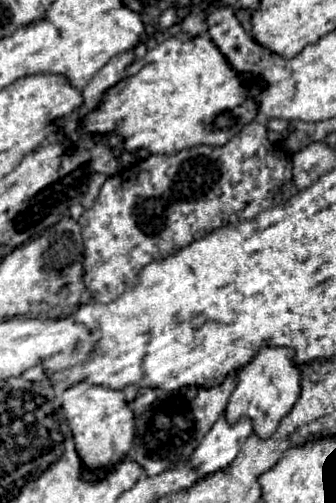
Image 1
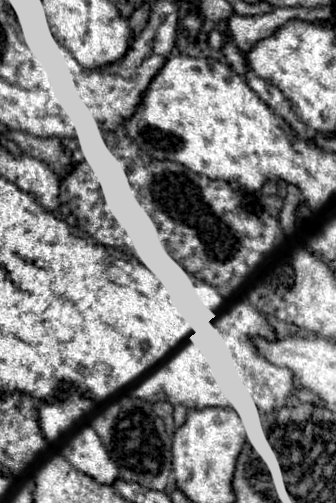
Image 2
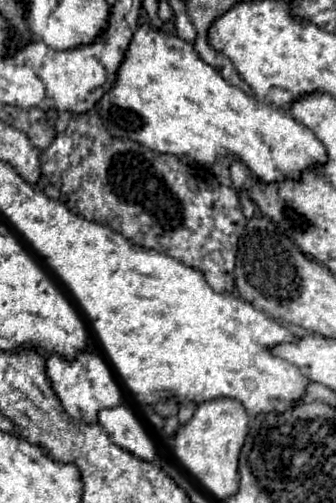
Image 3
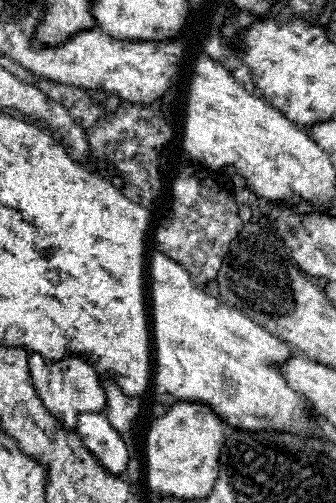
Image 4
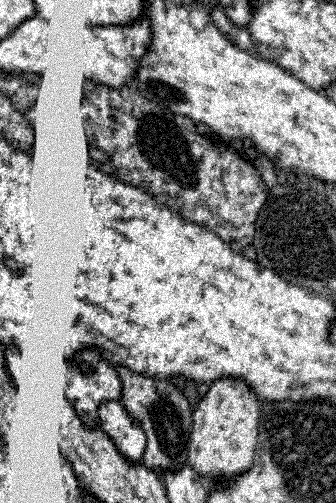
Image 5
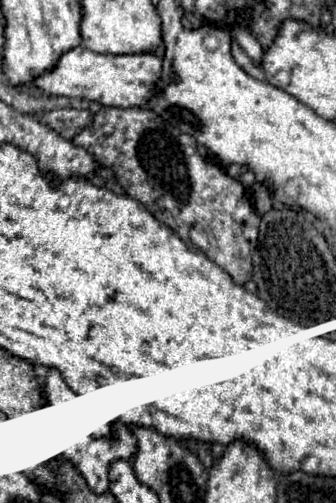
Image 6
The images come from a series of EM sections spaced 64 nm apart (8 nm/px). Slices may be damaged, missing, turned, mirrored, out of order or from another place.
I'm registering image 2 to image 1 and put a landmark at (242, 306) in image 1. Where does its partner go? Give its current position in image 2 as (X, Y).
(101, 331)

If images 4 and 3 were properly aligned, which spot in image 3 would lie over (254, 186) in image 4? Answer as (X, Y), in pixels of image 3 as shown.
(251, 179)

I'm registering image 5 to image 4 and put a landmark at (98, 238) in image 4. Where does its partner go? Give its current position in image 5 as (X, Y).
(91, 223)

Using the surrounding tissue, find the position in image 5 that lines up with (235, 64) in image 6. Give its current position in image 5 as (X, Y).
(222, 39)

